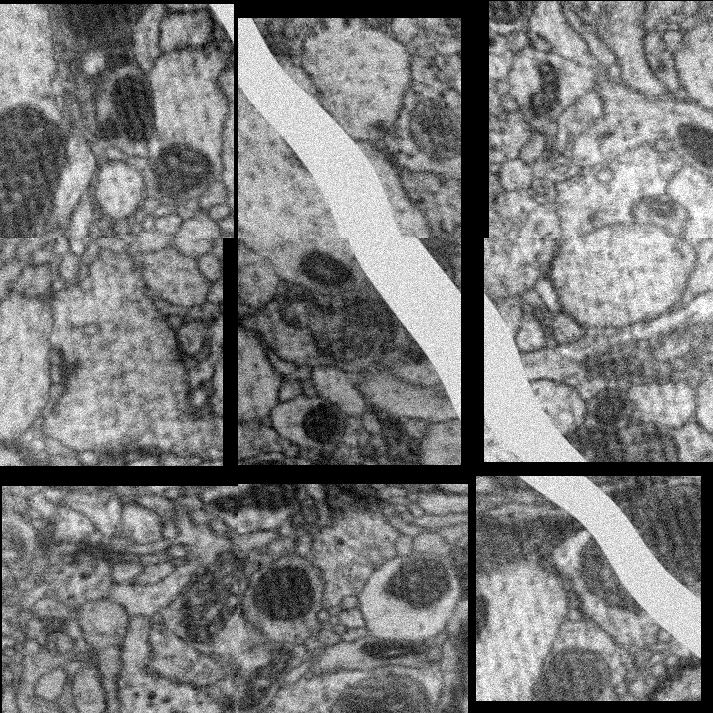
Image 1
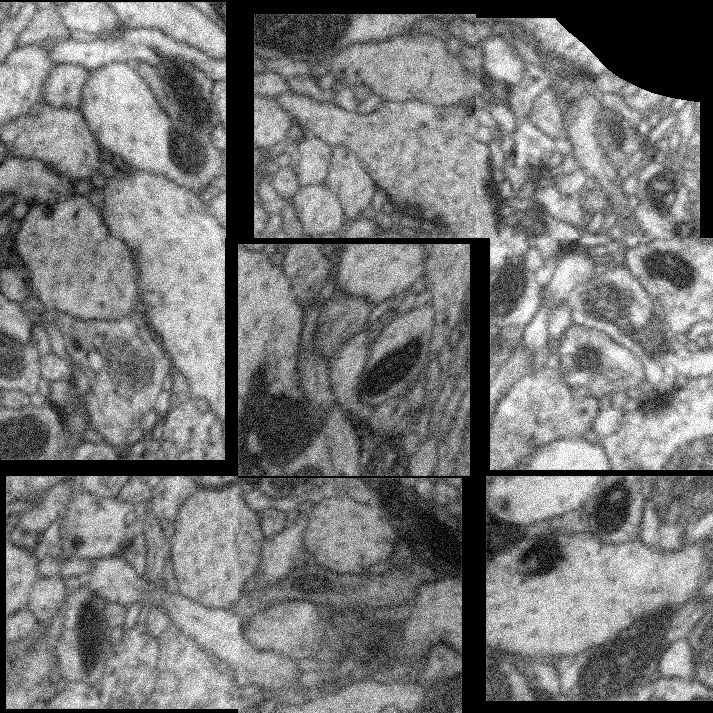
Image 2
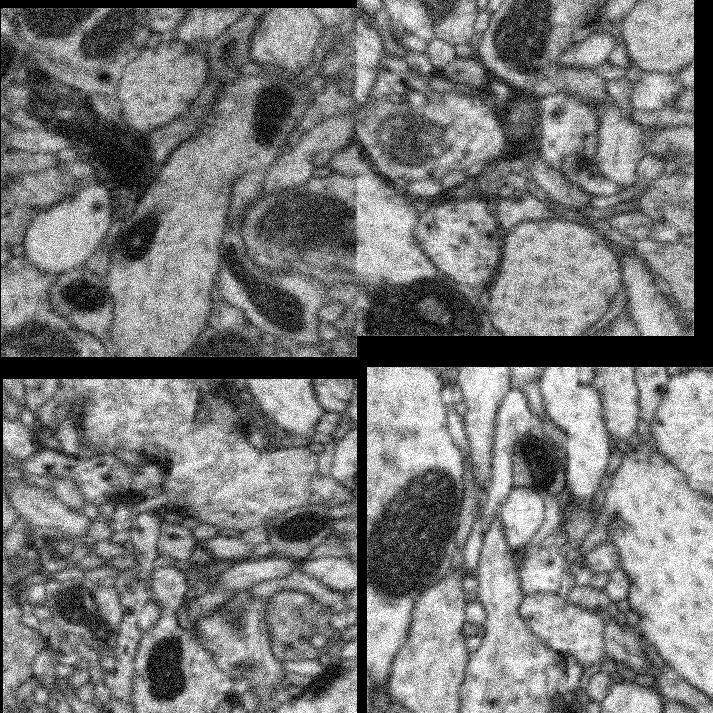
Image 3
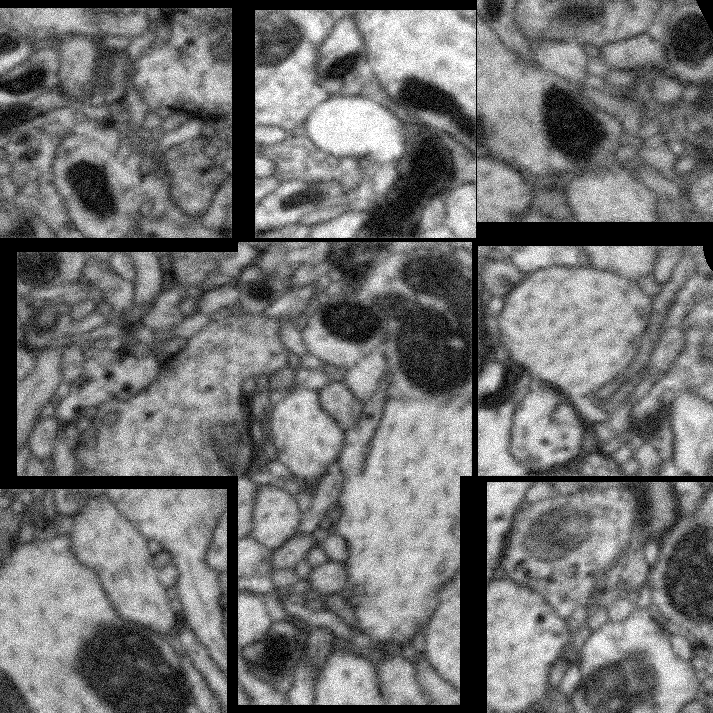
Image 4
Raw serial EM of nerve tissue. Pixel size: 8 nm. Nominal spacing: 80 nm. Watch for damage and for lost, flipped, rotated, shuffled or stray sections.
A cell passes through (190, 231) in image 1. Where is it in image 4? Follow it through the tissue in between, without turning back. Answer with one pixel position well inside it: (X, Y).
(275, 516)

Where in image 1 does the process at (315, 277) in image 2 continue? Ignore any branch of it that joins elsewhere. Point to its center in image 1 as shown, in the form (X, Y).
(254, 282)

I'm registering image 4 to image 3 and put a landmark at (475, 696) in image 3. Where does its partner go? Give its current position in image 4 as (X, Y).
(134, 499)

